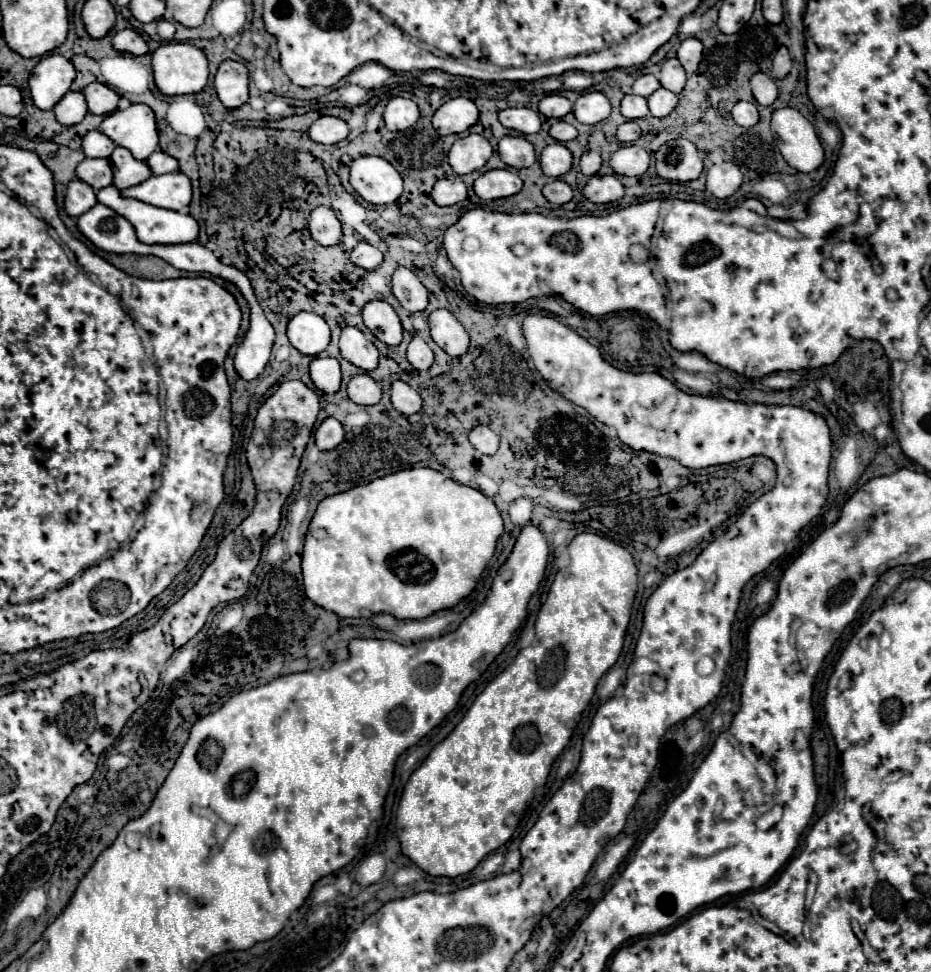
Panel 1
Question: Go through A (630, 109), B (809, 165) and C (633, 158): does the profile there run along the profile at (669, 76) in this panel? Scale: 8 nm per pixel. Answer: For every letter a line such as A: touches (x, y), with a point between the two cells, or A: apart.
A: apart
B: apart
C: apart

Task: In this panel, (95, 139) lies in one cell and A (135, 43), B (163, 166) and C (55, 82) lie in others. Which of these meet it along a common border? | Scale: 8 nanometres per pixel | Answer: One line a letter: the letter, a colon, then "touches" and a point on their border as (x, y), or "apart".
A: apart
B: apart
C: apart

